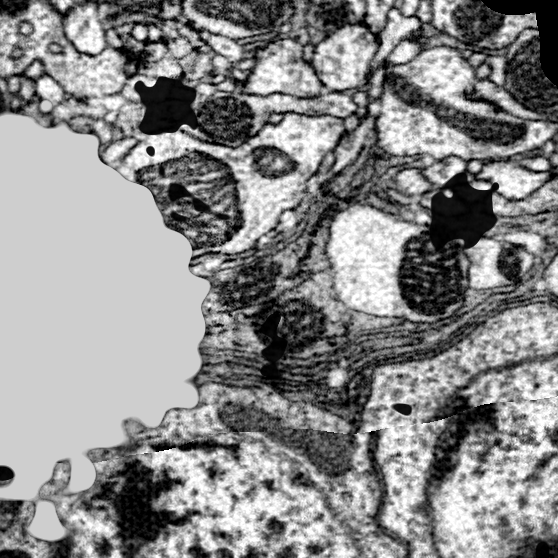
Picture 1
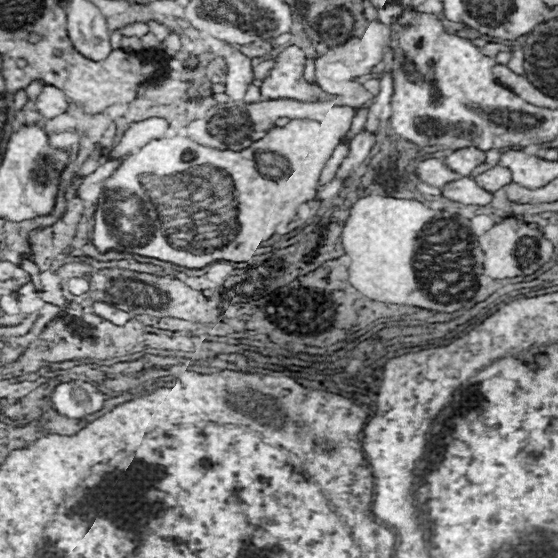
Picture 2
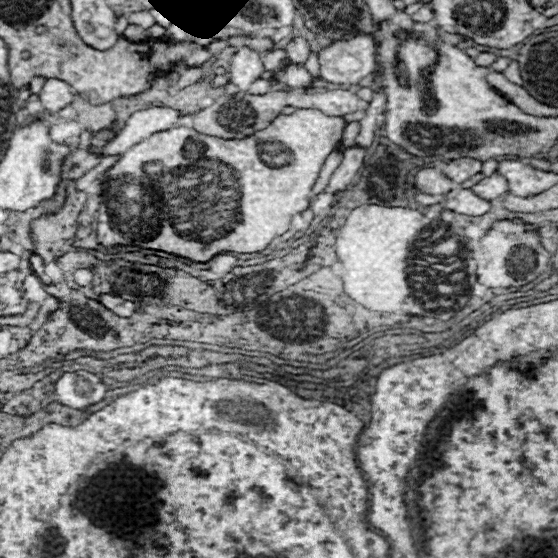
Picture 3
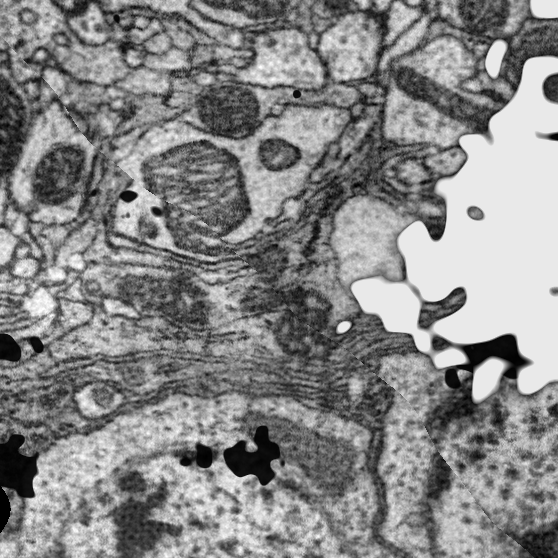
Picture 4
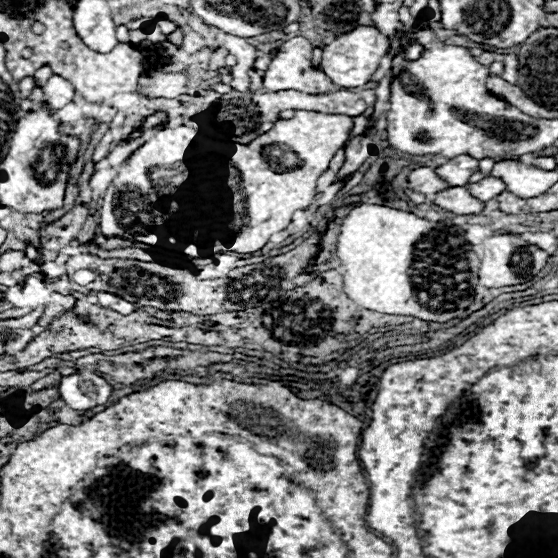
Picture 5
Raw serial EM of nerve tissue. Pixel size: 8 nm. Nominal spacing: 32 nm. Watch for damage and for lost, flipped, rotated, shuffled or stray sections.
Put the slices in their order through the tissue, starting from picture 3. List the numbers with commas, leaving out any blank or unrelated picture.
3, 2, 5, 1, 4

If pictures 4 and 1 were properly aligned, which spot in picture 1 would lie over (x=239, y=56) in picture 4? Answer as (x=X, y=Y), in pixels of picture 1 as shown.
(x=236, y=66)

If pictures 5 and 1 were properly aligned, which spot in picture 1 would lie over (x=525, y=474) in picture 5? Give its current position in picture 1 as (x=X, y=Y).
(x=536, y=472)

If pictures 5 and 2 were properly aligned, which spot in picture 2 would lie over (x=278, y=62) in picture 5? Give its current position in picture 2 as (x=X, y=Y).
(x=273, y=71)

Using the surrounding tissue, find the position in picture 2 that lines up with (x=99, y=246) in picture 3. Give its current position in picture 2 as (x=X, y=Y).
(x=94, y=255)

